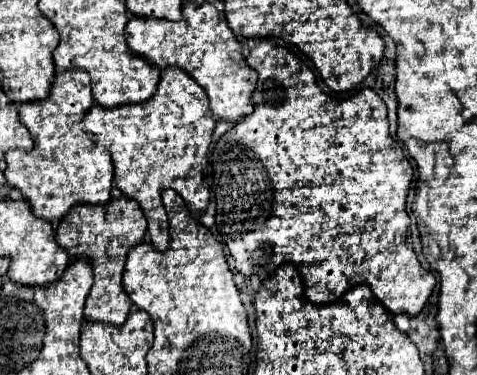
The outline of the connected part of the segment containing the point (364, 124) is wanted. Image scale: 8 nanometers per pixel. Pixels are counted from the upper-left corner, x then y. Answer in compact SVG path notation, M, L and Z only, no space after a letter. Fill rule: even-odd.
M267 40L259 42L247 56L247 64L257 70L259 74L259 82L257 88L253 92L253 102L255 102L255 110L253 114L245 116L243 120L239 120L229 132L225 132L211 154L211 164L213 164L213 192L215 192L215 200L217 200L217 230L223 234L223 240L231 252L231 256L237 262L237 270L243 276L251 276L257 274L261 280L267 278L275 268L279 268L285 260L291 260L293 264L299 264L299 274L303 278L305 284L305 296L309 298L309 302L313 304L329 304L339 300L347 290L355 288L357 284L369 284L373 294L383 302L383 306L391 312L391 314L409 314L409 316L417 316L427 298L431 296L433 288L435 288L435 276L425 270L411 246L411 238L409 238L409 214L405 210L405 200L409 194L409 184L413 180L413 168L409 164L409 160L405 158L401 146L389 136L389 122L387 122L387 106L383 104L383 100L377 96L375 90L363 86L361 90L357 90L357 94L347 94L347 96L333 96L333 94L325 94L323 88L317 84L315 74L309 70L307 64L303 64L289 48L271 44Z

